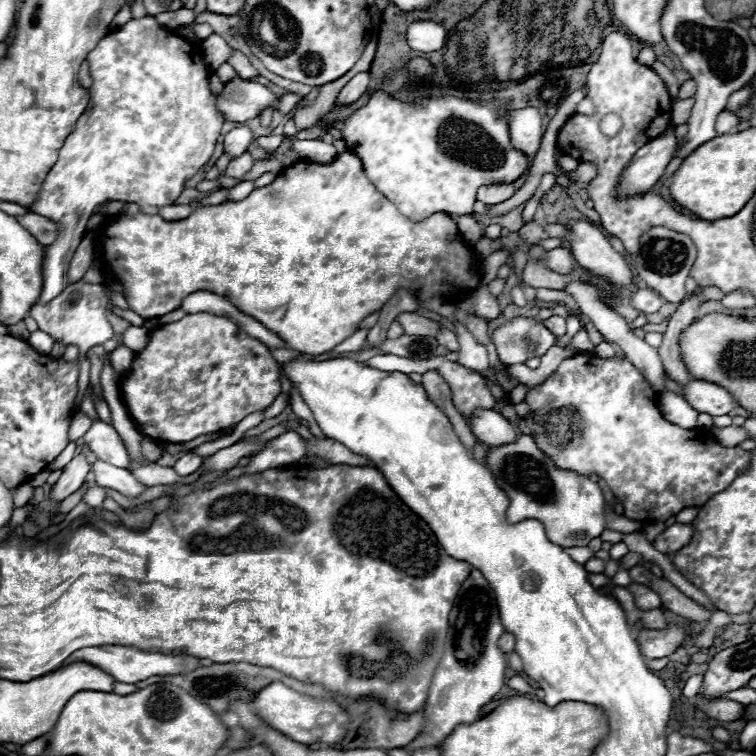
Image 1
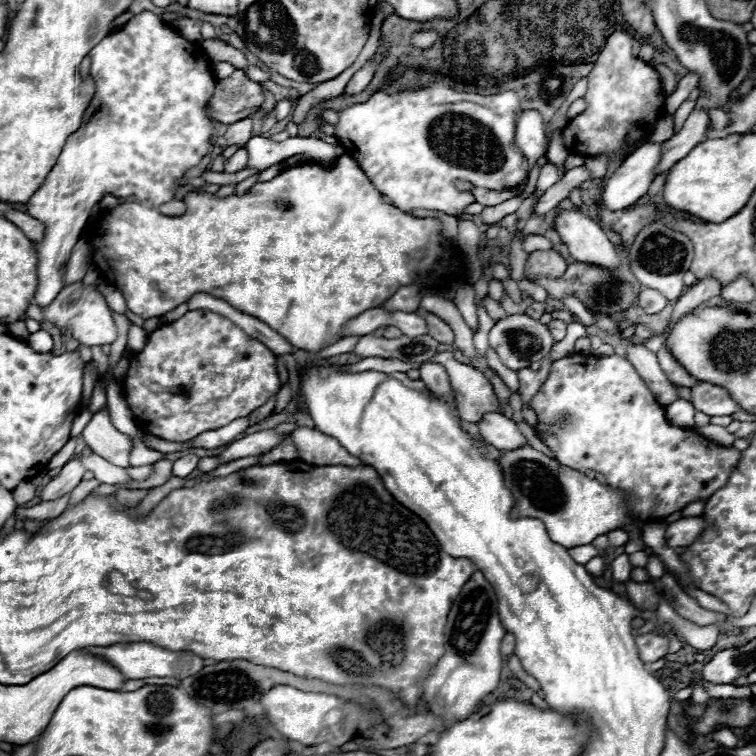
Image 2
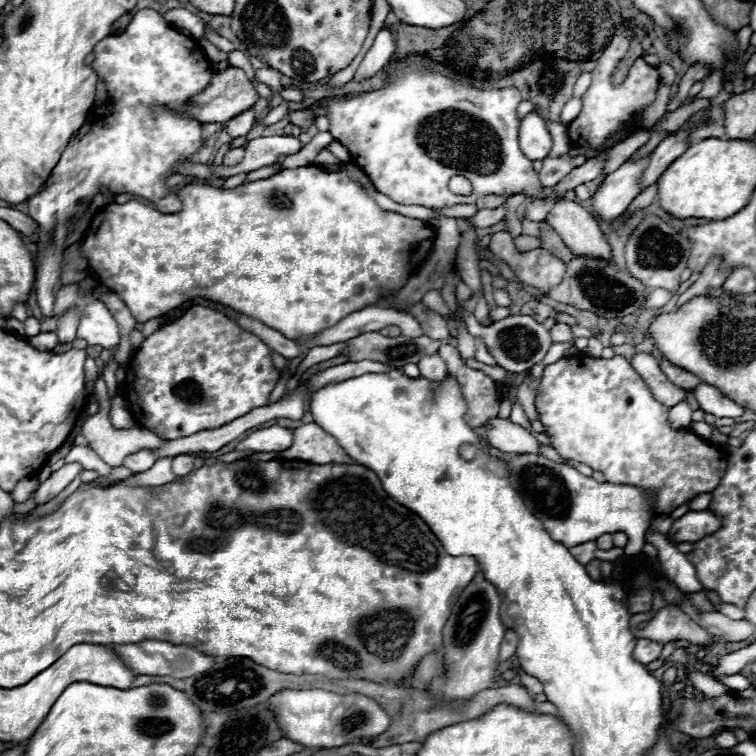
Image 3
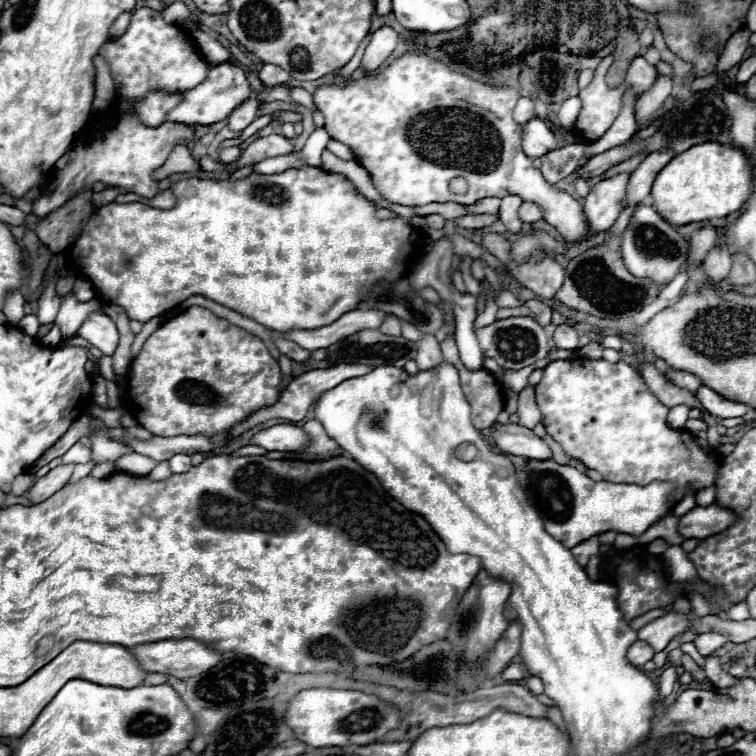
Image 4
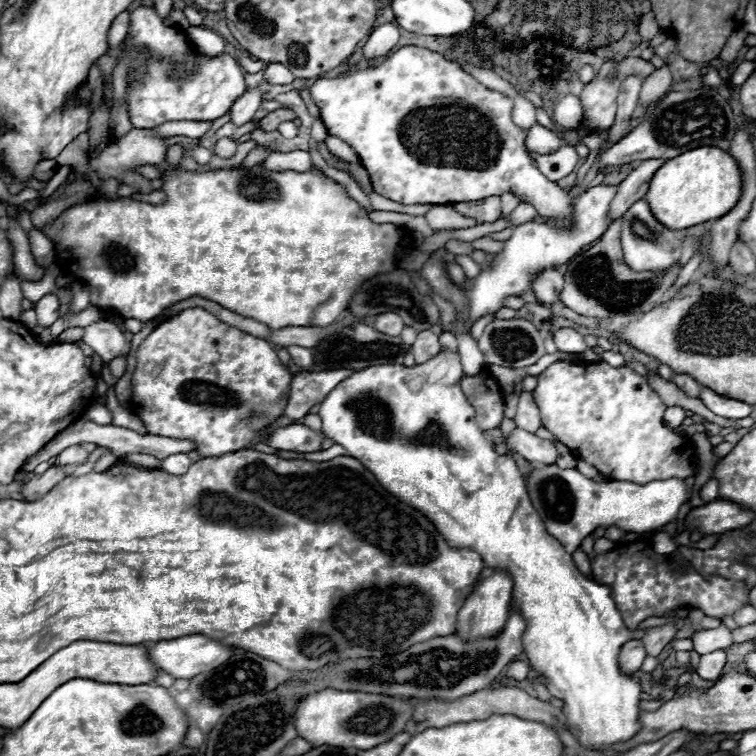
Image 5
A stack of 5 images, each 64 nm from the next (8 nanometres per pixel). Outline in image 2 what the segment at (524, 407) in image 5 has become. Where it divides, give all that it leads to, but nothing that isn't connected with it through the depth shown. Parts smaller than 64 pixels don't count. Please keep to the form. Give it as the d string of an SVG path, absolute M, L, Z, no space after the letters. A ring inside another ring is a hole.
M550 356L542 358L542 366L540 370L530 370L530 368L520 368L518 370L518 378L520 378L520 394L522 394L522 400L524 404L530 402L530 398L540 390L540 386L544 384L544 380L548 378L550 374L550 368L552 368L554 360Z

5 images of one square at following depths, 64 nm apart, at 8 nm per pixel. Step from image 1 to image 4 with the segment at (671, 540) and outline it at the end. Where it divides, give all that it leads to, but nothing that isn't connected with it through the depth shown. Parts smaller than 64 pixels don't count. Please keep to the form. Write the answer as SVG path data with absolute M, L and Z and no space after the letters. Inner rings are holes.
M696 506L688 514L684 514L678 522L678 534L684 538L708 538L708 534L718 534L726 530L736 516L730 510L720 510L720 506Z

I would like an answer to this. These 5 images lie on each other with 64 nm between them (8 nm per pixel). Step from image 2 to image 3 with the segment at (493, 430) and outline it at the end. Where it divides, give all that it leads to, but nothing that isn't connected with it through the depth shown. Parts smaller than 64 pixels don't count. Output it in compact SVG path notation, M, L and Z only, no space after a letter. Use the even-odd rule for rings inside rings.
M490 418L484 424L490 446L508 452L508 454L540 454L540 442L522 426L506 418Z

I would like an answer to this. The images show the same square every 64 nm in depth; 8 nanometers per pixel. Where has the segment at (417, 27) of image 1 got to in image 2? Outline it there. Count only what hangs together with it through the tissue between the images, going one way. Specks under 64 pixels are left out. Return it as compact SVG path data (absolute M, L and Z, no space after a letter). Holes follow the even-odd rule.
M418 30L412 34L412 46L420 48L420 50L428 50L438 42L440 34L436 30Z

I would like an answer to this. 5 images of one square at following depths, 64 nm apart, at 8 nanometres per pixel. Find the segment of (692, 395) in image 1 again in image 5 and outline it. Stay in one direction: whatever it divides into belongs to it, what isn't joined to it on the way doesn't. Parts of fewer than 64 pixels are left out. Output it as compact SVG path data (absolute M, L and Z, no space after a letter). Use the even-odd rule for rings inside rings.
M702 388L702 390L700 390L700 400L702 400L716 416L732 418L732 420L750 416L750 412L752 412L752 408L754 408L754 406L750 406L750 404L746 404L746 402L732 400L732 398L724 398L724 396L712 392L710 388Z

